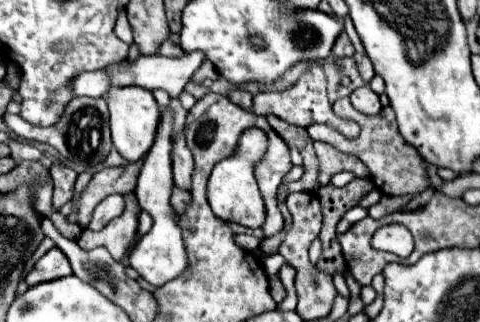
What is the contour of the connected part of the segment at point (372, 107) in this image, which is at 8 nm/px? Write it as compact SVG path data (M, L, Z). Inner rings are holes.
M361 86L361 88L353 90L351 92L351 104L363 114L377 114L381 110L379 96L369 86Z

